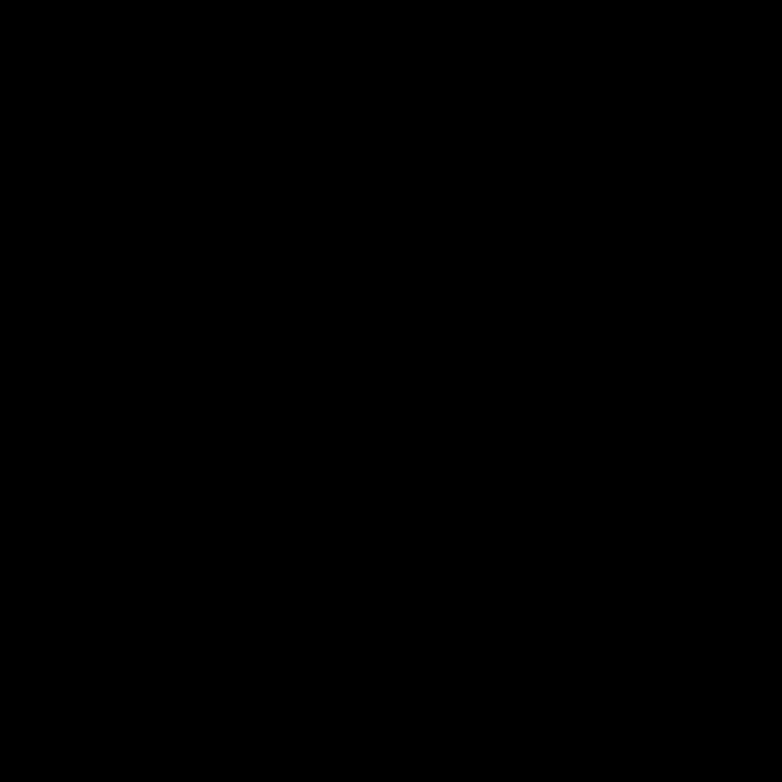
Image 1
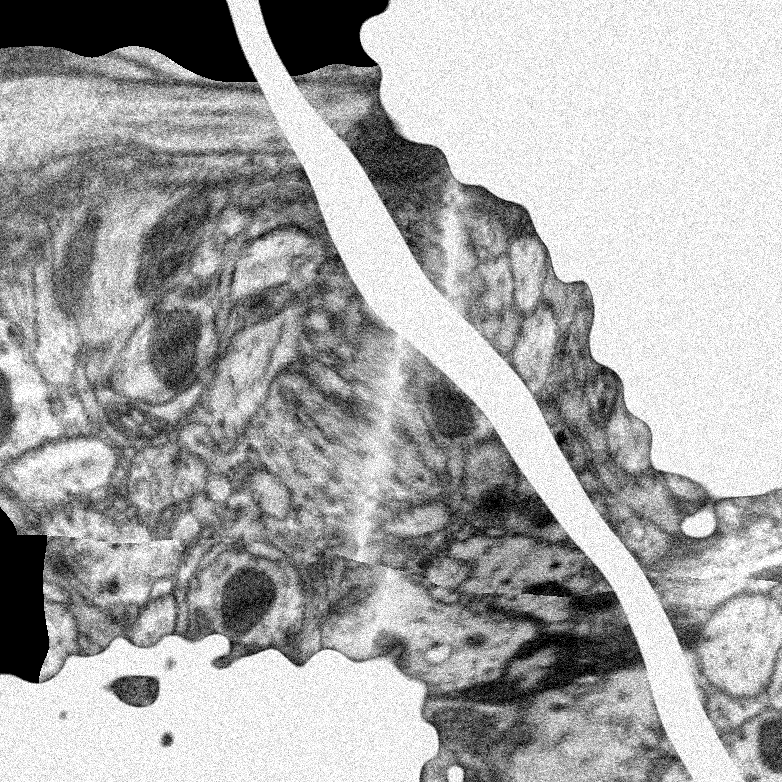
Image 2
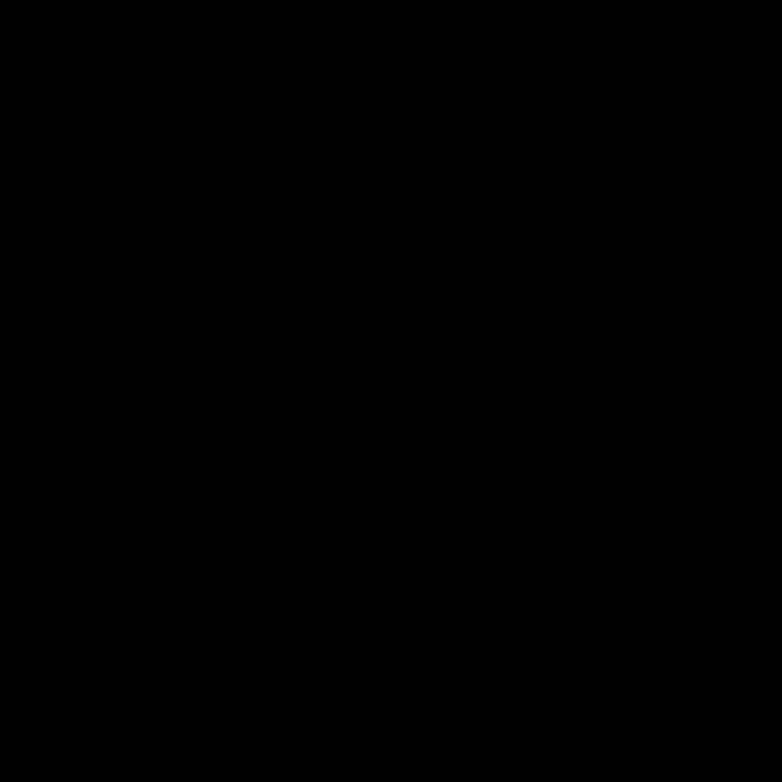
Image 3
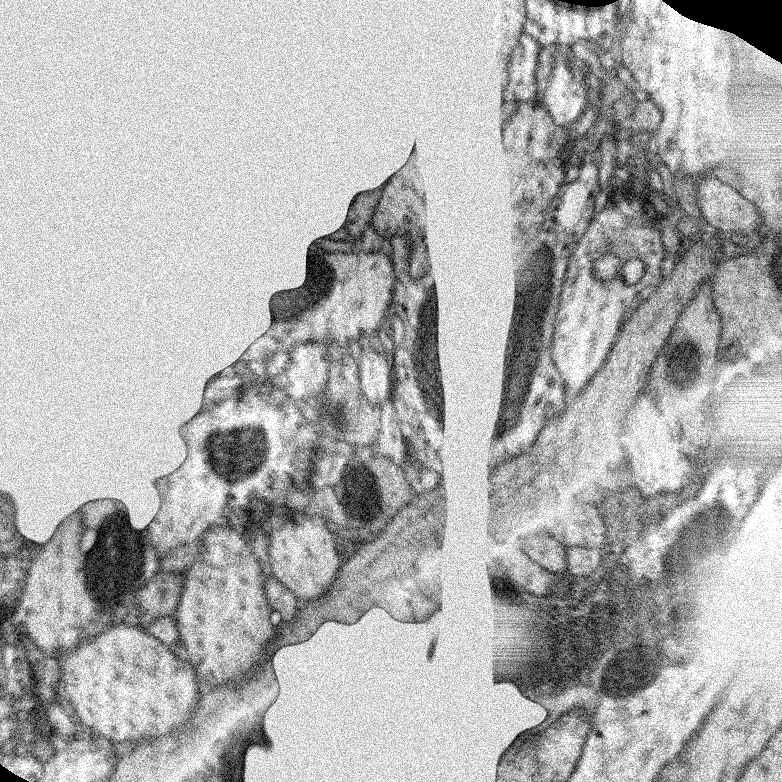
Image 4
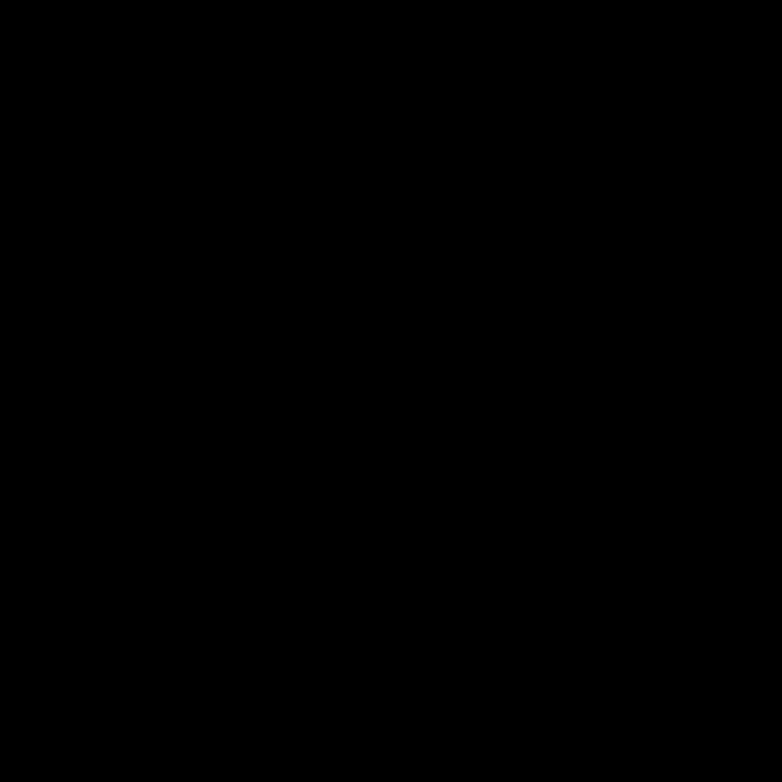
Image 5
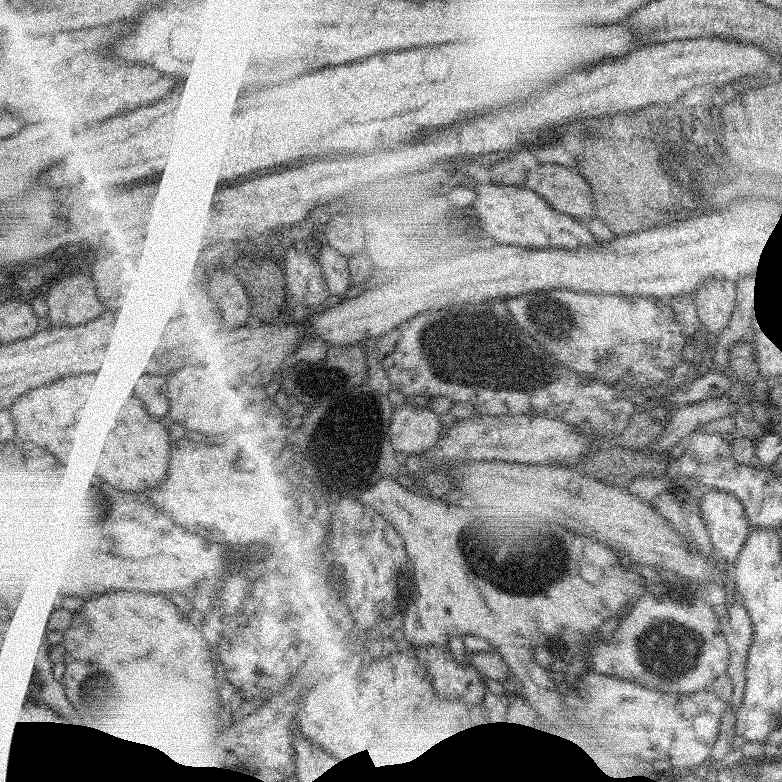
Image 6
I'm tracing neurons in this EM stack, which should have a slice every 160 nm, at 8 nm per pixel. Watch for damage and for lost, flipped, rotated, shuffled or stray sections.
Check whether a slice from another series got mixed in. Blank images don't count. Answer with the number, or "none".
none

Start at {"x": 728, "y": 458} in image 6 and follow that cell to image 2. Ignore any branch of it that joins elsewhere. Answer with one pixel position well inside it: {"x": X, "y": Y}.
{"x": 154, "y": 632}

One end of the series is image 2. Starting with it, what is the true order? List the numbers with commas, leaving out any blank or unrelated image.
2, 4, 6

